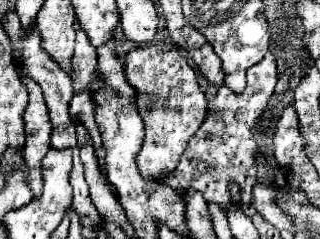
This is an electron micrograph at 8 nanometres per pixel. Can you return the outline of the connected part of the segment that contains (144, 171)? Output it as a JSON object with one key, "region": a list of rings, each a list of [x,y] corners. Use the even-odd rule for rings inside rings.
{"region":[[[153,40],[129,48],[125,60],[125,76],[137,92],[139,116],[145,124],[143,148],[135,156],[137,168],[143,178],[153,178],[155,182],[163,184],[163,176],[175,172],[183,150],[187,148],[187,142],[203,124],[207,98],[199,88],[195,70],[181,56],[179,48],[173,42]]]}

